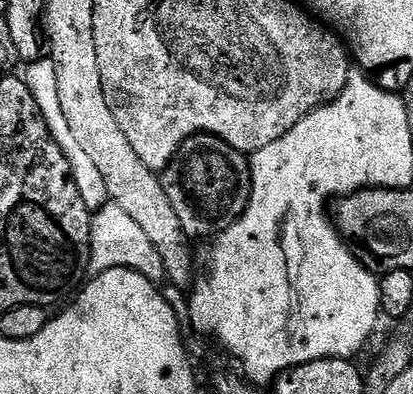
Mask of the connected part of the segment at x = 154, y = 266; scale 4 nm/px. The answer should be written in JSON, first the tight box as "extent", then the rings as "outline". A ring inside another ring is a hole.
{"extent":[24,56,166,284],"outline":[[[48,56],[40,60],[31,61],[25,68],[24,79],[28,90],[36,100],[37,108],[41,112],[42,120],[49,128],[50,136],[60,146],[61,152],[68,158],[70,172],[76,182],[77,189],[84,204],[95,214],[91,217],[90,223],[90,258],[87,264],[87,277],[94,279],[100,273],[106,273],[110,269],[124,268],[148,278],[149,281],[160,284],[165,281],[166,271],[156,246],[152,245],[146,237],[144,230],[120,206],[109,202],[107,194],[107,183],[100,175],[100,170],[88,159],[88,154],[77,145],[76,138],[72,137],[72,130],[60,105],[59,90],[56,83],[55,64]],[[104,204],[106,206],[102,207]],[[98,209],[100,209],[98,211]]]}

